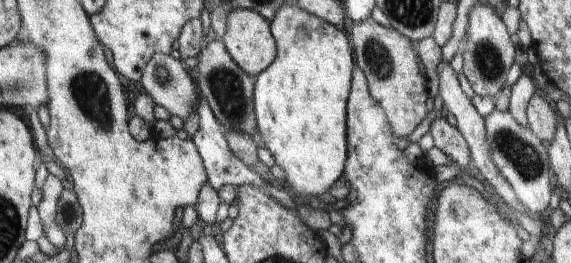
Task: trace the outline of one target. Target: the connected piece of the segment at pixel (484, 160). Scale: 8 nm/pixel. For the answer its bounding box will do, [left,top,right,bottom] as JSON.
[437,60,532,216]

